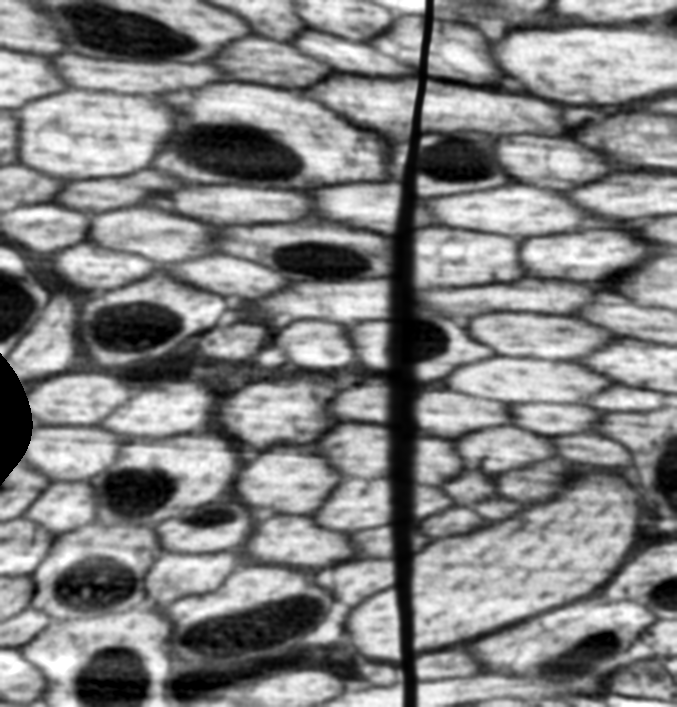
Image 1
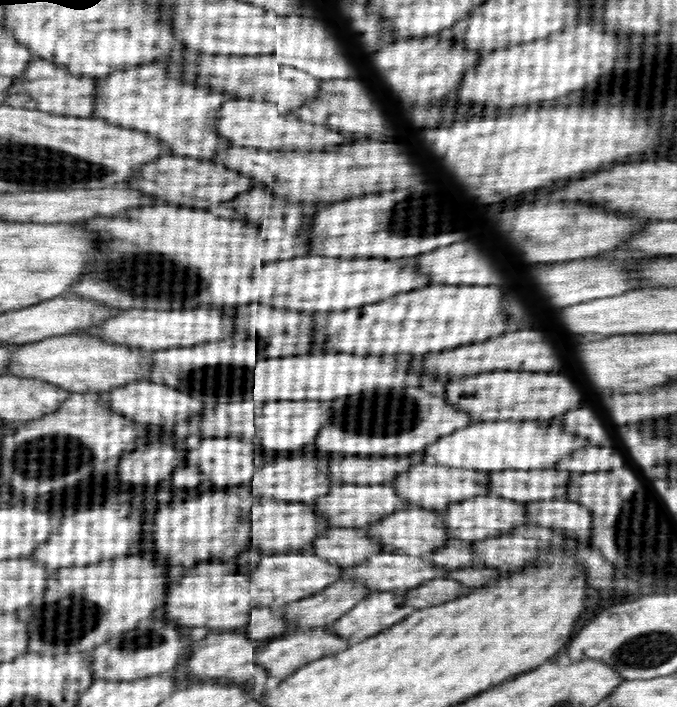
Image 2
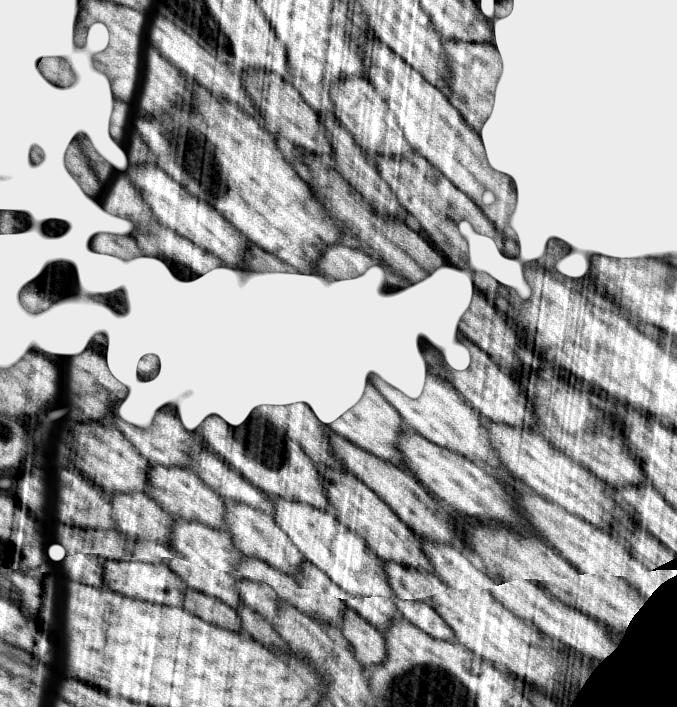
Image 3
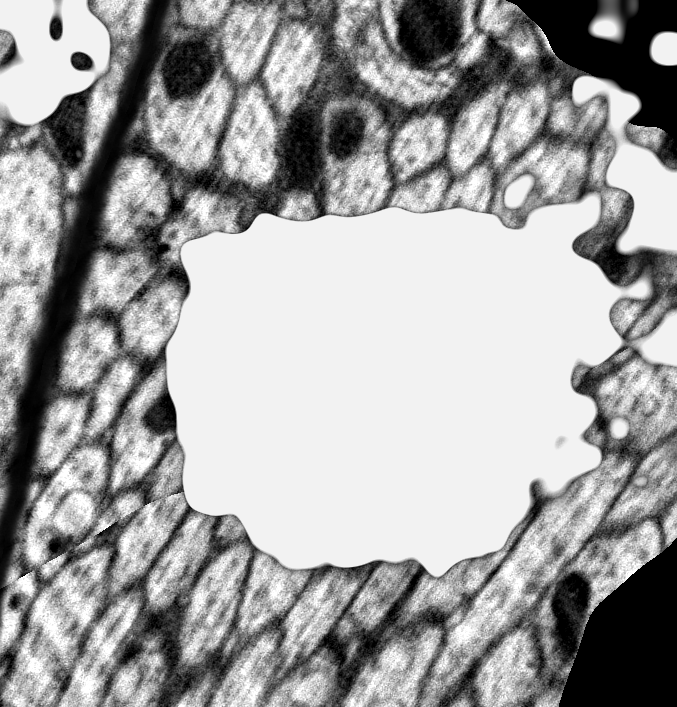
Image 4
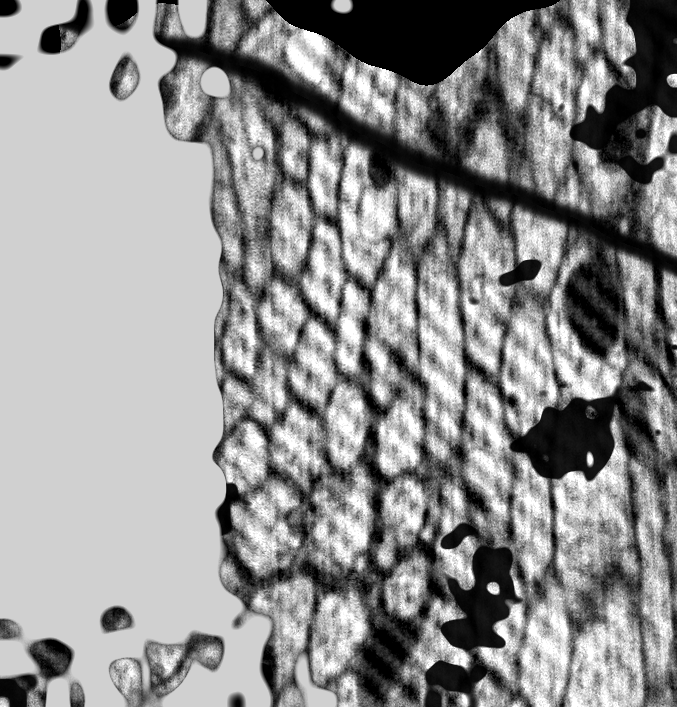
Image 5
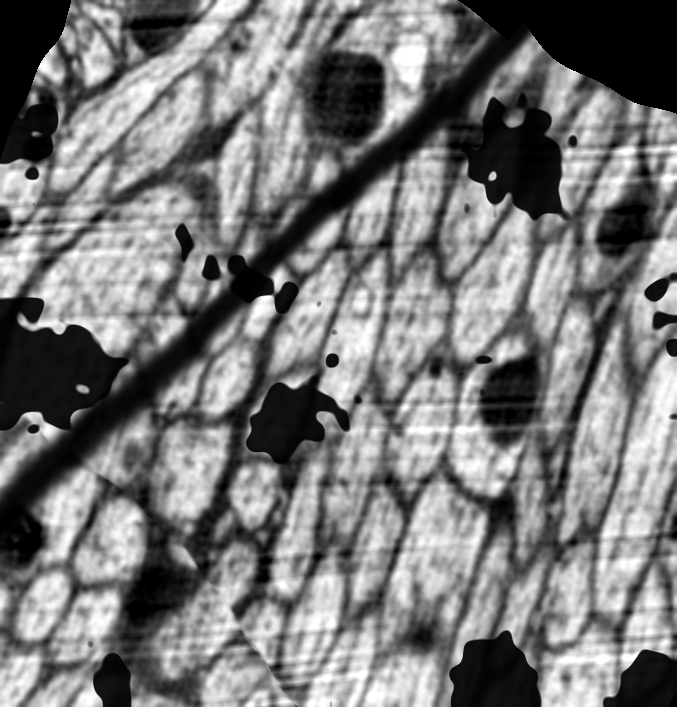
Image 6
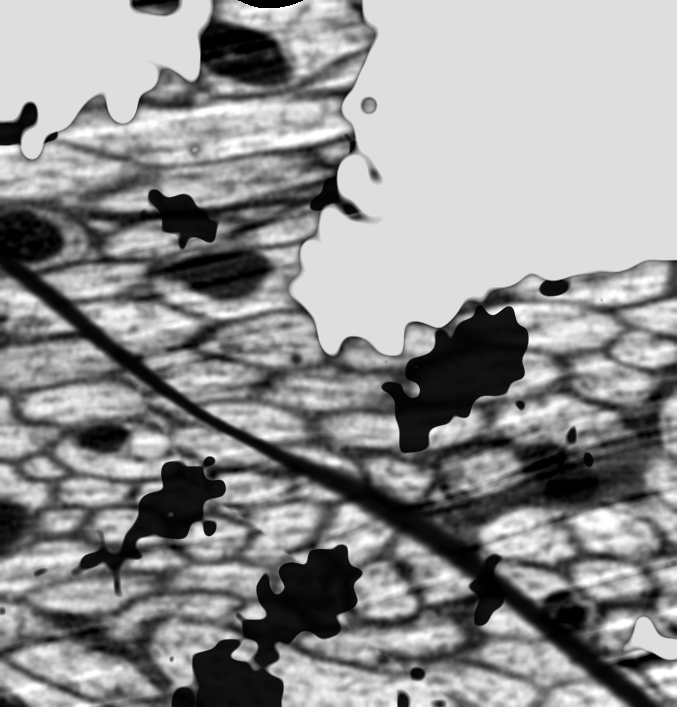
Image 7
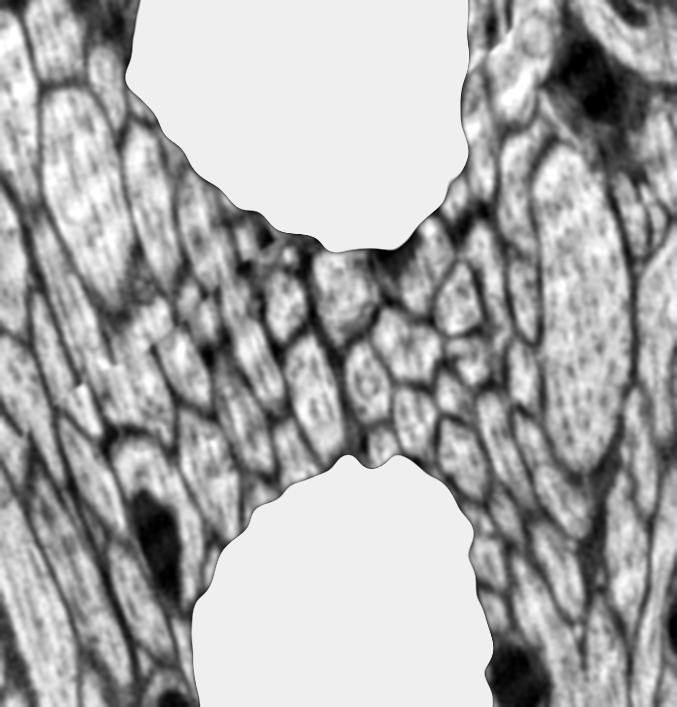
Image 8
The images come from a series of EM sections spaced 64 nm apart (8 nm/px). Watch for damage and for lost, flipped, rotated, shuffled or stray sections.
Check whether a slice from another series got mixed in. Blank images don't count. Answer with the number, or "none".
none

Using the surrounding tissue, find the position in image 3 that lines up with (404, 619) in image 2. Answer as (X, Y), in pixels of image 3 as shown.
(161, 604)

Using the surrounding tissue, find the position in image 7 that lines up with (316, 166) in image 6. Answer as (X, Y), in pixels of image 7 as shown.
(68, 530)

